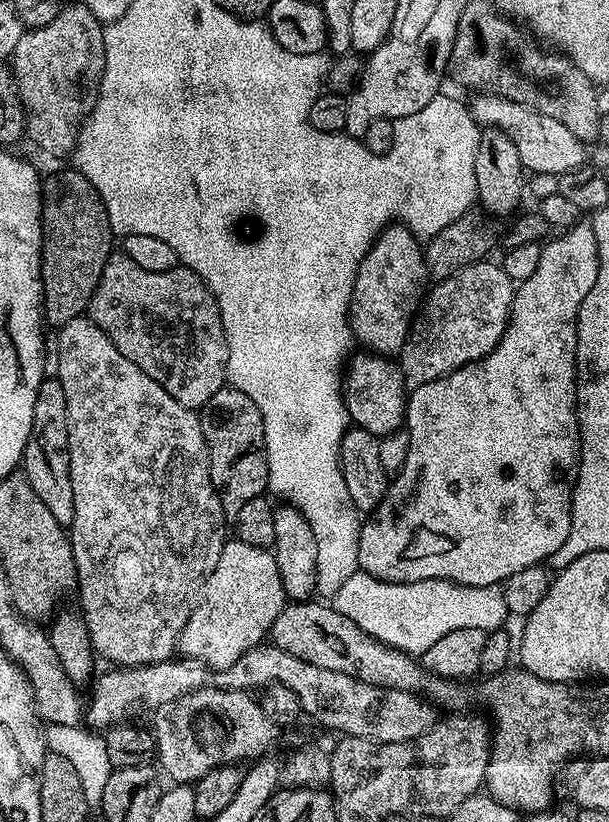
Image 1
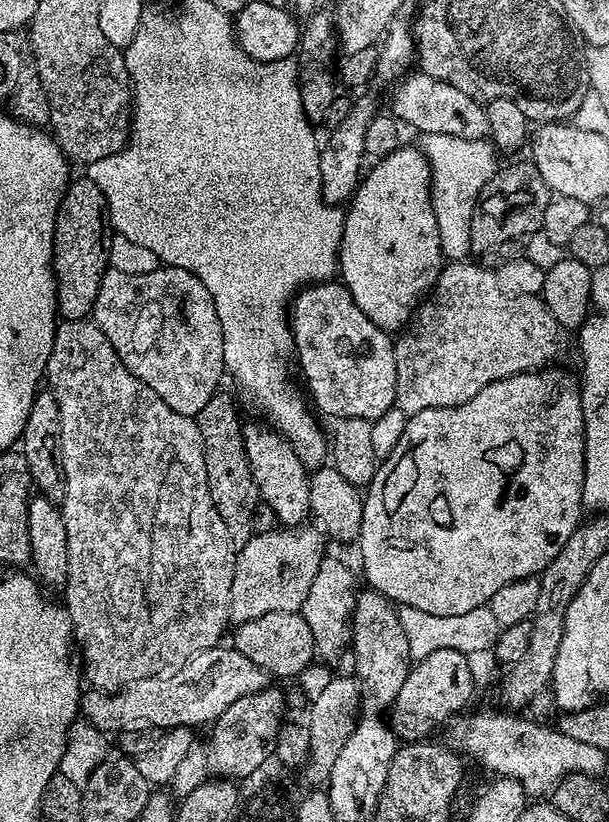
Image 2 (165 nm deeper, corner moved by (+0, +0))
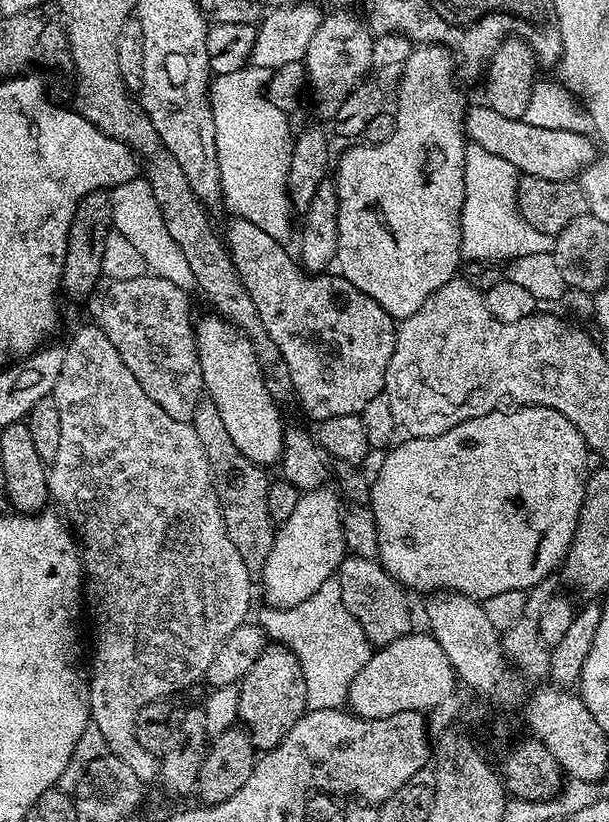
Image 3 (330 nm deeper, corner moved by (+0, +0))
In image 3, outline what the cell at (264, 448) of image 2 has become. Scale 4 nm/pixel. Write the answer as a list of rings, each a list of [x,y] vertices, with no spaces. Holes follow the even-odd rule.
[[[209,314],[194,324],[196,353],[202,366],[202,382],[207,399],[218,406],[218,414],[226,426],[234,446],[261,466],[275,465],[283,454],[283,436],[286,421],[280,417],[281,405],[270,396],[263,385],[262,370],[258,366],[254,347],[222,316]]]

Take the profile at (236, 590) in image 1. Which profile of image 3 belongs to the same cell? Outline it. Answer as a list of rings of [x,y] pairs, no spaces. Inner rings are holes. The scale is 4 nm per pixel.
[[[323,486],[305,491],[298,498],[298,507],[286,522],[276,528],[276,537],[270,546],[270,554],[264,563],[262,579],[264,579],[264,596],[269,605],[278,608],[296,606],[298,602],[306,602],[322,582],[333,579],[337,575],[340,563],[344,561],[346,549],[344,544],[344,528],[341,497],[337,489],[332,486]]]

